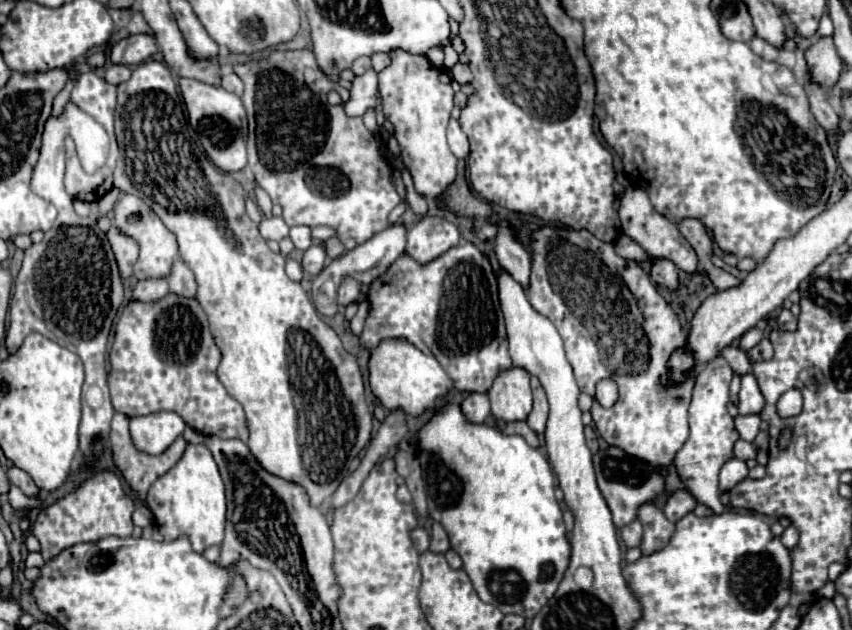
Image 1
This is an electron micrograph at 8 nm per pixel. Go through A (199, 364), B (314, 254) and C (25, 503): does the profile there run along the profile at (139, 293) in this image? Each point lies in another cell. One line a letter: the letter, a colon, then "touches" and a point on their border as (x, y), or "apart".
A: touches (149, 301)
B: apart
C: apart

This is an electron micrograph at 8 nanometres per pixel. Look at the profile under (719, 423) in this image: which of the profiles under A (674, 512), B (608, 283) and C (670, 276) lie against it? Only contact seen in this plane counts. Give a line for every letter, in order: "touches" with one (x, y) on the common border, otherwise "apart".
A: touches (691, 494)
B: touches (687, 418)
C: apart

